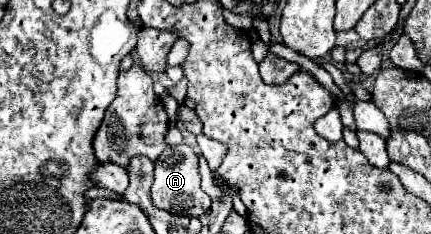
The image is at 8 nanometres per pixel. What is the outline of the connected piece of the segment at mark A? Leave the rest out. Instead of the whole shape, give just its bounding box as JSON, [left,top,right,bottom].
[151,144,211,218]

